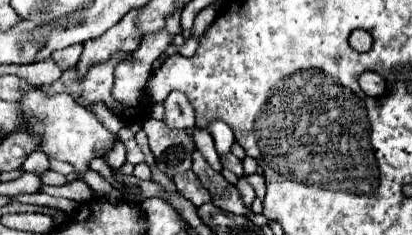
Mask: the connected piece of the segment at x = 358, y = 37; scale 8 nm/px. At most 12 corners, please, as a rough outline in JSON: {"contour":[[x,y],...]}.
{"contour":[[364,30],[350,34],[350,46],[358,52],[372,48],[372,36]]}

